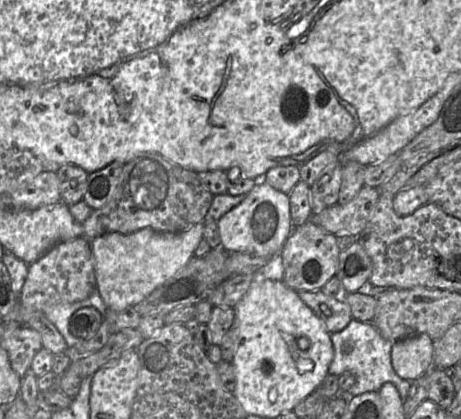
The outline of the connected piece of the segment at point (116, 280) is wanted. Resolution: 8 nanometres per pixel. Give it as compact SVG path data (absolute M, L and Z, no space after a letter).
M204 222L198 223L184 232L157 232L150 228L125 235L110 232L91 240L96 289L108 310L120 312L134 307L172 278L194 256L204 226Z

